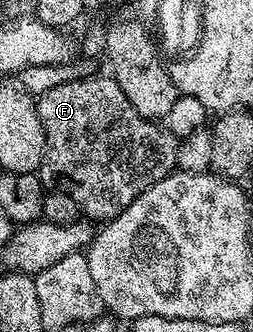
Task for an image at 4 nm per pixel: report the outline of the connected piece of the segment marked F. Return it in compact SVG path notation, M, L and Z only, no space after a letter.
M110 76L57 84L57 88L49 88L49 92L38 95L37 105L41 128L45 128L45 152L37 171L39 180L73 196L79 205L80 215L88 219L115 218L122 210L129 208L129 204L133 204L141 192L153 188L157 180L169 176L176 169L180 139L175 138L173 132L169 132L166 125L156 119L142 118L137 108L125 100L125 92L121 92L121 88Z

